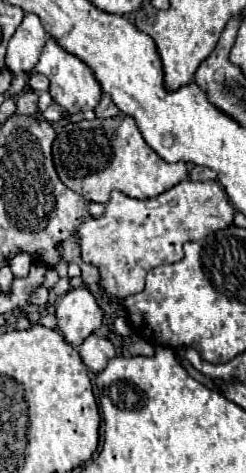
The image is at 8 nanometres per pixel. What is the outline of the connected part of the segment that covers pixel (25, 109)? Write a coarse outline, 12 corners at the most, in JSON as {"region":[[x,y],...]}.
{"region":[[26,91],[16,101],[16,115],[34,115],[38,95]]}

